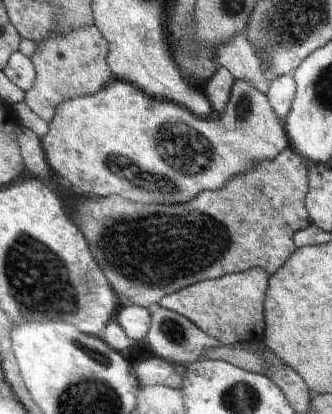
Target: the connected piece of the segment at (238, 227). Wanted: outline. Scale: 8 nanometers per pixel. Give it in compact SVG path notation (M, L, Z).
M284 147L274 159L266 159L261 160L260 163L252 163L252 167L248 167L248 171L244 171L244 173L240 173L230 179L222 189L218 189L218 191L203 191L198 194L196 199L192 199L190 203L184 203L184 205L136 205L136 203L128 201L128 199L120 199L118 195L112 195L110 199L85 197L82 201L76 201L76 211L74 211L74 217L70 215L70 219L72 219L72 223L78 227L78 231L84 233L84 237L86 237L86 241L88 241L88 247L90 247L90 251L92 251L92 257L96 259L98 267L104 271L104 275L112 291L114 291L119 298L126 297L133 305L148 310L150 306L157 304L160 299L164 299L167 295L176 293L176 291L180 291L180 289L201 282L202 280L218 279L219 277L244 272L254 267L260 267L260 269L263 269L266 273L270 273L270 276L275 274L297 248L290 236L297 231L308 229L308 227L313 224L305 203L306 194L309 190L307 173L307 162L304 161L292 147Z

